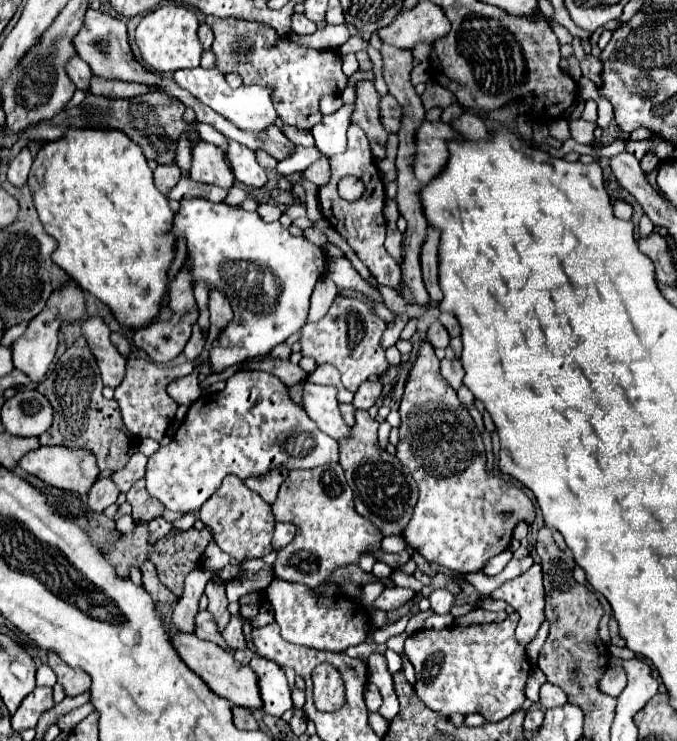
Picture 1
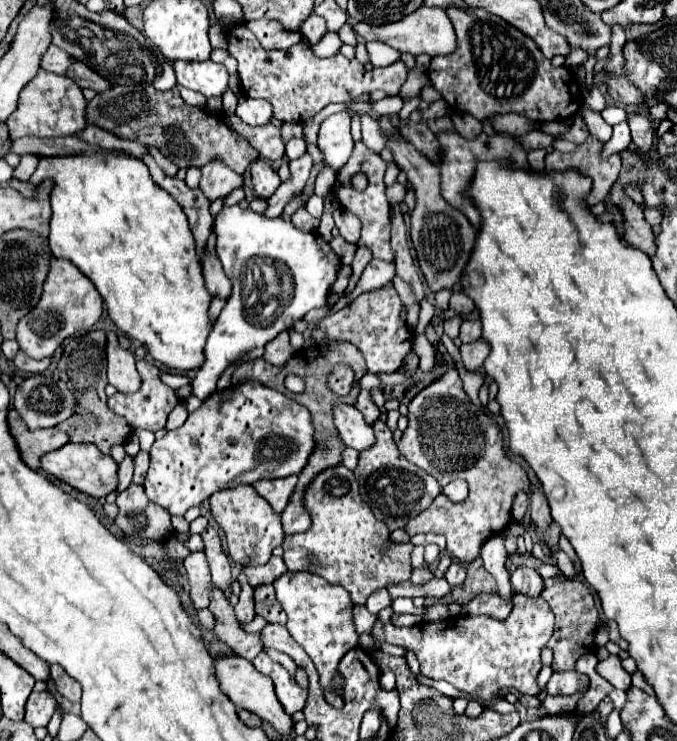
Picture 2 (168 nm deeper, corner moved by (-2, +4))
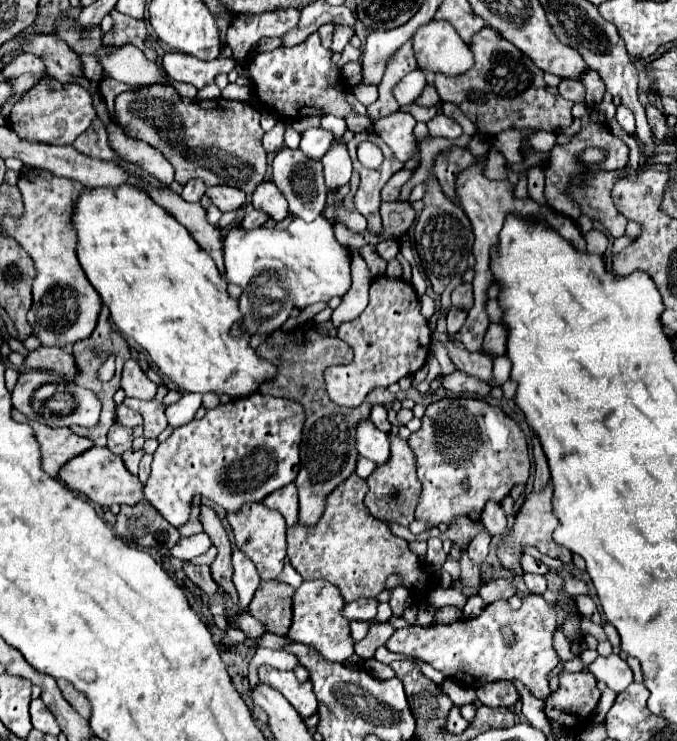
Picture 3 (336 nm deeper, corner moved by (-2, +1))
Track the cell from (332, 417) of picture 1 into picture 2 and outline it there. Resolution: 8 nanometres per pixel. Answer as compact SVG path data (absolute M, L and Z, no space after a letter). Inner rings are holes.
M337 405L333 413L335 413L335 425L347 447L365 451L375 445L373 427L365 421L361 411L357 411L353 405Z

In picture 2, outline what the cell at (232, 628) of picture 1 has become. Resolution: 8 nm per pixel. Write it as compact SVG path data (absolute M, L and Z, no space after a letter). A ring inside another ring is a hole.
M239 575L239 583L241 583L241 593L239 593L239 603L235 605L235 615L241 623L249 623L255 617L253 611L253 587L249 585L245 575Z

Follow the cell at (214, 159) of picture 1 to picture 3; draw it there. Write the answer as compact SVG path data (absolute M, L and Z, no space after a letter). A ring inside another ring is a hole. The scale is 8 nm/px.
M213 186L213 188L207 188L205 194L211 198L211 202L221 212L237 210L245 204L245 192L241 192L239 188L233 188L233 186Z

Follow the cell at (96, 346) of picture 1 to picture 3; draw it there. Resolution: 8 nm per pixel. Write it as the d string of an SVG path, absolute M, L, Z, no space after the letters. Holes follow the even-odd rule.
M129 358L123 366L123 376L121 376L121 390L125 390L125 394L129 398L141 398L141 400L149 400L155 396L157 392L157 384L153 384L145 372L139 368L137 360Z

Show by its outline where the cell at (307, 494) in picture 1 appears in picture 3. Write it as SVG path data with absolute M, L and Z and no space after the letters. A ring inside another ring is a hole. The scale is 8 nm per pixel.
M349 476L337 490L327 496L325 512L317 526L294 525L287 528L287 556L291 566L303 576L303 580L323 578L335 584L347 602L359 598L377 598L389 574L397 572L403 578L405 588L411 588L413 596L423 596L421 588L421 562L409 550L407 542L395 536L389 526L369 514L363 504L367 482L359 476Z

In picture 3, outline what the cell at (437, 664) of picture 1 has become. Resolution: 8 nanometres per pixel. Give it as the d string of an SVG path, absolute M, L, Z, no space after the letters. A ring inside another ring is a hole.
M527 594L521 598L523 604L519 610L511 610L507 600L499 600L495 604L489 604L481 616L477 618L461 618L453 624L431 624L427 628L423 626L407 626L401 630L395 630L395 634L387 640L387 648L391 652L401 652L407 656L415 656L431 664L433 668L441 670L445 678L457 680L461 684L467 684L471 688L481 688L489 682L497 680L517 680L521 682L535 698L545 700L551 690L549 690L549 672L559 664L559 658L553 650L553 632L557 630L557 610L555 604L549 604L541 594ZM509 626L515 640L513 644L505 644L505 638L501 636L501 628Z

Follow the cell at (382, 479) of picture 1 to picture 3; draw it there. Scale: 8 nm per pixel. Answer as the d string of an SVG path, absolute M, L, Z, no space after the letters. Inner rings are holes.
M391 436L391 456L385 464L373 470L373 476L367 478L369 492L365 496L365 506L369 512L383 522L395 522L399 526L409 526L413 522L413 514L417 508L417 500L421 496L421 482L415 474L415 458L407 442L399 436Z

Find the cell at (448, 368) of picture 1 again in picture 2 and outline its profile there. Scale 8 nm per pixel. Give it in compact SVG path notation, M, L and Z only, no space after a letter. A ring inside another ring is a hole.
M477 339L473 343L465 343L461 345L461 357L463 357L463 365L469 371L475 371L483 365L483 361L489 355L489 343L483 339Z

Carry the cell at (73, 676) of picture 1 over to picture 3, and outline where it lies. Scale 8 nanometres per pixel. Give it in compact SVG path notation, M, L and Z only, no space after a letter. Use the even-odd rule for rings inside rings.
M57 680L57 684L59 684L59 690L61 690L63 698L75 708L75 712L83 718L89 718L89 702L87 702L85 694L75 690L75 686L69 684L67 680Z

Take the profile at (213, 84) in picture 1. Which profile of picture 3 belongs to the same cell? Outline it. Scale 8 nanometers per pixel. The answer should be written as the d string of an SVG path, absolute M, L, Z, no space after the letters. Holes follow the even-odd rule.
M167 52L163 58L163 68L175 82L193 84L197 90L215 82L219 74L231 72L237 62L235 58L217 58L209 62L201 62L193 56L185 56L181 52Z

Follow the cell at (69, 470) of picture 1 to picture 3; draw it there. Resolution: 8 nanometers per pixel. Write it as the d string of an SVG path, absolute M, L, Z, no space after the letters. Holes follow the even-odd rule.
M93 446L85 450L83 454L75 456L69 460L69 464L61 466L59 472L61 482L65 482L71 490L81 492L89 500L93 500L99 506L111 506L111 504L137 504L143 498L143 484L139 482L137 476L131 476L129 470L125 468L121 456L113 454L109 448L99 448Z

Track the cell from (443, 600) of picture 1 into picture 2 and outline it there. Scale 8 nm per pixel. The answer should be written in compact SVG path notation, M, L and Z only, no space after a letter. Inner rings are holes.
M453 561L451 563L451 567L445 571L445 579L447 579L447 583L451 585L451 587L455 587L455 585L459 585L463 579L465 579L465 573L467 569L465 569L465 565L463 563L459 563L459 561Z

